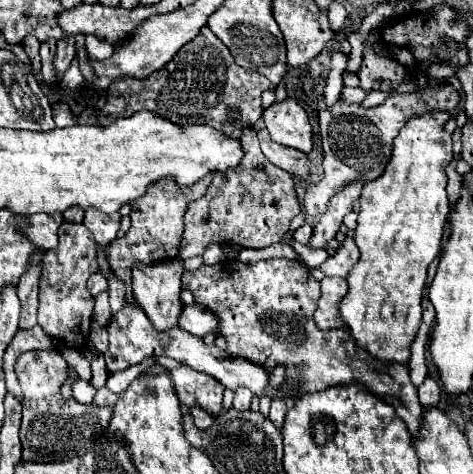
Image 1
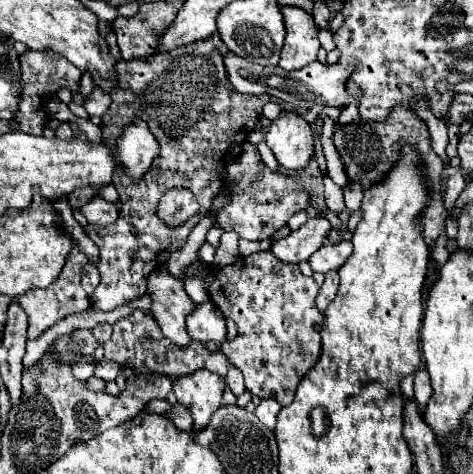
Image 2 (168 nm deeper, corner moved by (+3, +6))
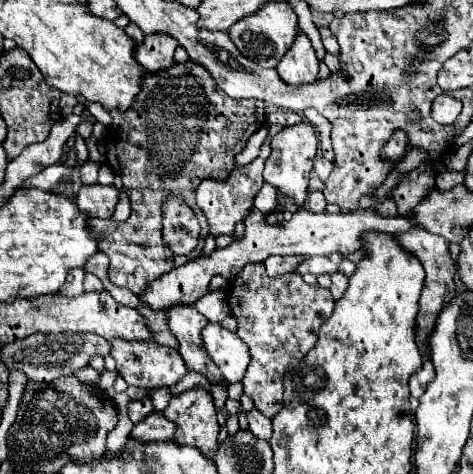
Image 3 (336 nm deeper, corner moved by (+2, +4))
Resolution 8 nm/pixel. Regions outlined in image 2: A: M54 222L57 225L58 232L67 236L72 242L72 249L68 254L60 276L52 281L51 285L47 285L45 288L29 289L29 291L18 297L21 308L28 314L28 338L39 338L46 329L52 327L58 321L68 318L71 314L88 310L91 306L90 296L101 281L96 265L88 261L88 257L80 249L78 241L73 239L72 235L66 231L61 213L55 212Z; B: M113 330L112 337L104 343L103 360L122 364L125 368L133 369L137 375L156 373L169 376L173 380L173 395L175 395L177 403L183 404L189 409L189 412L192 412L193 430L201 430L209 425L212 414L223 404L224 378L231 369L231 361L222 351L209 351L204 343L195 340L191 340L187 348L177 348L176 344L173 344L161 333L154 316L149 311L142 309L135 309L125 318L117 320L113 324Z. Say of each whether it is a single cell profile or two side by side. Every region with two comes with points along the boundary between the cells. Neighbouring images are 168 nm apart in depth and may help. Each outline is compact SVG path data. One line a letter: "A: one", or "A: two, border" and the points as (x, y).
A: two, border (88, 261), (81, 268), (80, 284), (89, 296)
B: two, border (223, 378), (212, 370), (198, 368), (173, 380)

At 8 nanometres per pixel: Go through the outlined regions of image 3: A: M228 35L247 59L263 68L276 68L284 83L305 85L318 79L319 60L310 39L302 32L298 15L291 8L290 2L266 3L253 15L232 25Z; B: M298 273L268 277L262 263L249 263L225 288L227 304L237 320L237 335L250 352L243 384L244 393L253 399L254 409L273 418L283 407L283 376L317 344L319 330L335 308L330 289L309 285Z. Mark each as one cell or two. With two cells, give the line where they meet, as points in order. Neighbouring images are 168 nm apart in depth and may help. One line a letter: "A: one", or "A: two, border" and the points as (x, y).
A: two, border (301, 31), (294, 38), (291, 46), (276, 64), (276, 67)
B: one

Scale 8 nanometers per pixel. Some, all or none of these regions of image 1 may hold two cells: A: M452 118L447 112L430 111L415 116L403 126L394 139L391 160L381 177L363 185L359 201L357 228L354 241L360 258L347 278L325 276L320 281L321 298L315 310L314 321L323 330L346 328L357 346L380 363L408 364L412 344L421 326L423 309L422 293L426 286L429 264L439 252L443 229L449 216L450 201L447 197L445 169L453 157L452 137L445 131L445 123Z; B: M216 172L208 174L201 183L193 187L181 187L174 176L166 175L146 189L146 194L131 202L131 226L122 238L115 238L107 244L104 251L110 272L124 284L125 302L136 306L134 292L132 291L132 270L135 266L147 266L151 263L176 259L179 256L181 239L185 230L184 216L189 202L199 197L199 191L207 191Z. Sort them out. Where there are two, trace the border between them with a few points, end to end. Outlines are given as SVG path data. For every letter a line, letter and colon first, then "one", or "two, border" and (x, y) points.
A: two, border (346, 278), (347, 291), (340, 299), (338, 305), (338, 312), (345, 326)
B: one

